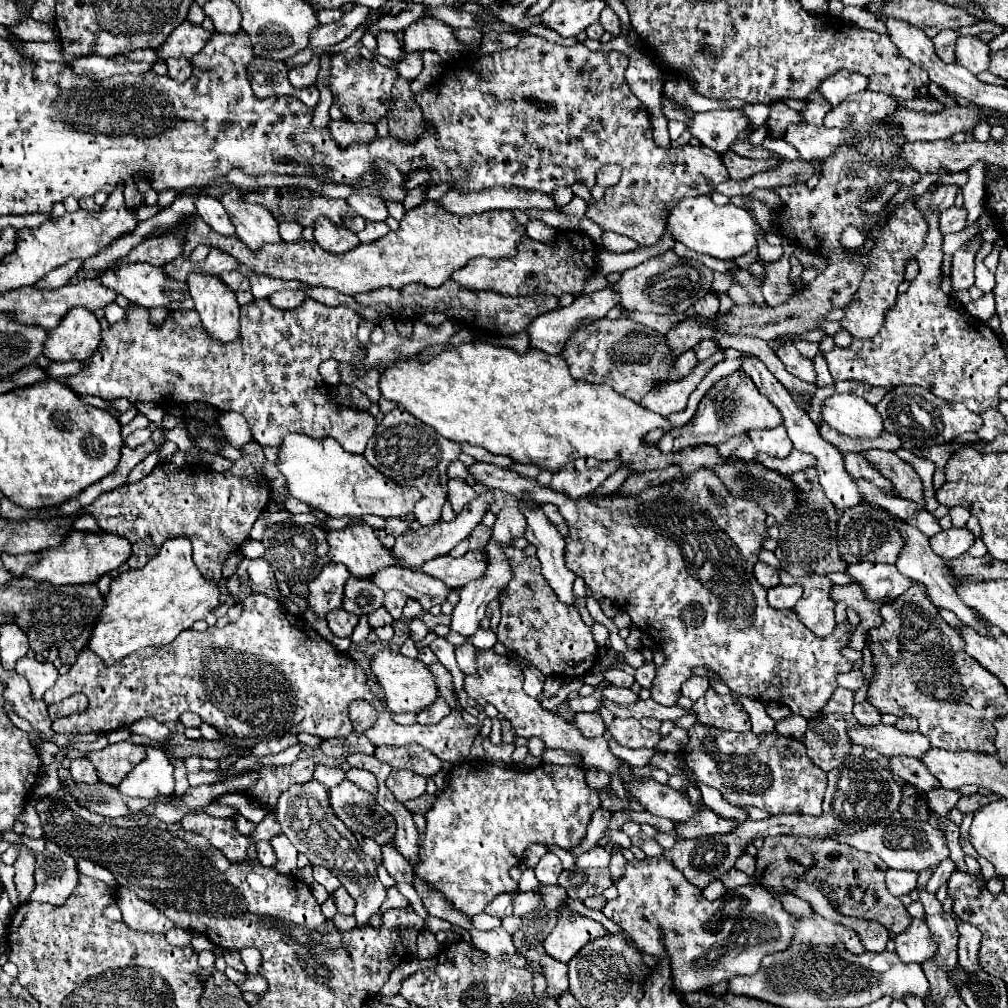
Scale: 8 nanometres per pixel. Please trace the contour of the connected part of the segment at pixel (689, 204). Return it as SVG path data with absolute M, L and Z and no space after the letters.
M709 196L679 200L667 210L665 228L675 242L685 244L689 250L695 250L699 254L707 254L721 260L737 258L757 246L757 224L749 216L749 212L733 204L717 206Z

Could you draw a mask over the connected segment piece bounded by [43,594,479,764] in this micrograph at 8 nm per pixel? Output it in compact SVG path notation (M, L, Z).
M249 594L243 600L231 598L229 602L235 602L235 606L241 606L243 610L237 622L231 622L225 628L211 626L205 632L183 630L171 644L165 644L161 648L153 648L153 646L141 648L111 666L107 666L97 654L85 648L77 656L77 662L55 680L51 690L45 692L43 702L45 704L61 702L69 698L71 694L81 692L87 696L89 706L85 712L75 712L65 718L55 718L51 722L53 732L57 734L111 732L111 730L127 728L141 718L155 718L157 722L167 724L167 722L177 722L179 716L185 712L195 712L201 716L205 724L217 728L225 736L233 736L239 740L269 738L269 736L277 736L285 732L291 732L291 734L307 732L321 740L327 740L335 736L349 736L353 732L351 720L349 720L349 706L353 700L367 700L377 710L377 720L365 732L375 746L381 746L381 744L403 746L403 744L415 742L429 748L433 754L437 754L441 760L449 764L461 764L469 760L469 750L479 728L465 724L459 710L451 710L451 714L445 716L441 722L429 724L429 726L395 724L389 710L381 706L381 700L371 696L365 670L353 658L339 654L339 650L331 642L321 638L301 616L289 614L277 600L265 594Z

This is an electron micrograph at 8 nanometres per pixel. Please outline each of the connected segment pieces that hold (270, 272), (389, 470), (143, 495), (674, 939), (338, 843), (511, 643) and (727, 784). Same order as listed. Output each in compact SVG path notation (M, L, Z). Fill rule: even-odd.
M431 200L407 210L407 214L399 224L401 224L399 230L389 232L375 242L359 244L357 248L345 254L325 252L315 242L307 242L303 238L293 244L287 242L267 244L261 246L257 252L253 252L235 236L233 238L219 236L197 216L187 216L185 220L181 220L179 226L173 226L169 230L155 228L147 238L159 238L165 234L179 232L183 240L185 258L189 258L189 254L199 244L207 244L211 248L219 248L235 256L237 262L241 262L239 274L243 274L245 278L249 278L255 272L279 280L301 280L307 282L309 286L325 286L351 296L385 286L399 290L411 282L429 288L439 288L451 278L455 270L463 268L471 258L477 256L511 258L513 254L517 254L517 242L521 242L521 236L525 236L525 228L521 224L509 222L509 210L489 210L473 216L457 216L449 214L447 210L441 210Z
M395 408L375 428L363 456L373 468L377 468L393 482L419 488L423 498L415 506L415 520L423 526L431 526L441 522L441 508L447 500L447 480L449 480L447 466L453 460L457 460L459 454L461 446L457 442L441 438L439 434L435 434L435 430L429 430L429 426L425 426L423 422L417 422L417 418L405 414L405 410Z
M249 442L241 448L241 458L233 462L233 466L225 472L211 470L207 466L191 466L191 468L177 468L171 462L159 462L151 474L147 474L139 482L125 482L119 488L101 494L93 504L85 506L81 512L91 514L97 524L103 528L103 532L123 536L131 542L133 546L133 558L139 560L141 564L129 564L131 568L145 566L149 558L153 558L163 542L167 538L179 538L179 536L189 536L193 540L193 558L199 564L201 562L201 572L211 578L211 580L221 580L221 566L227 558L229 552L239 550L251 532L253 522L257 516L267 508L271 502L271 486L267 482L267 476L263 472L265 466L265 454L263 448L257 442Z
M663 856L645 858L641 862L629 862L623 878L619 878L615 886L619 890L619 898L607 902L603 914L617 926L621 926L623 932L631 936L632 941L642 952L657 958L663 954L669 956L671 972L679 974L679 992L683 994L691 990L711 988L713 984L725 978L731 980L735 976L753 974L759 968L763 956L785 950L795 934L795 918L789 912L785 912L783 904L773 894L761 890L761 886L739 886L727 890L719 900L709 902L707 898L703 898L701 890L687 882L681 870L677 870L673 862Z
M315 780L289 786L289 790L285 790L277 800L275 820L281 826L281 832L299 850L299 854L307 856L311 868L317 864L323 864L327 870L337 874L337 878L341 878L343 886L357 900L357 908L355 908L357 924L365 926L369 916L377 912L383 900L387 898L387 888L377 878L373 860L355 842L353 832L335 816L329 804L329 790Z
M505 548L505 554L513 568L513 580L509 582L509 598L501 606L501 624L497 638L509 650L517 652L529 660L545 676L583 676L595 666L597 644L591 630L581 620L579 612L573 606L561 606L549 584L541 574L541 564L537 556L525 556L523 550Z
M693 724L689 728L689 742L685 746L683 760L687 768L693 772L697 782L719 790L721 796L733 806L755 806L755 808L767 810L769 814L821 816L823 812L821 804L823 804L823 794L827 788L827 776L819 766L813 766L813 762L807 756L807 748L801 740L785 738L777 732L755 736L753 732L741 734L741 732L717 730L713 726Z

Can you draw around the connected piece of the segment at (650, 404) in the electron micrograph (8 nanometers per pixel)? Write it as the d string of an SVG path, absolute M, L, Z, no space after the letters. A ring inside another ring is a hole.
M717 350L709 360L697 364L691 374L687 378L683 378L681 382L661 382L657 384L653 390L649 390L649 394L645 394L645 398L641 398L641 406L661 414L663 418L667 418L669 414L675 412L683 412L687 406L687 398L689 394L699 386L699 382L707 376L707 372L717 364L725 360L725 350Z

